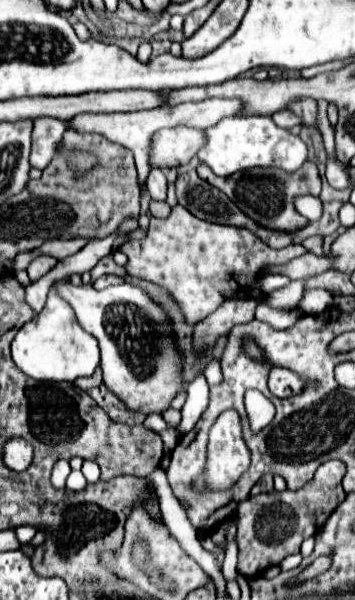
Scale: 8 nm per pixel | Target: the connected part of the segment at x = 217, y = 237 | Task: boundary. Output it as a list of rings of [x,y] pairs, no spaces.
[[[175,205],[167,219],[151,217],[147,237],[143,241],[127,241],[121,251],[129,257],[125,265],[127,273],[131,277],[165,287],[165,291],[169,291],[169,295],[181,307],[187,325],[203,321],[227,299],[223,287],[240,287],[251,291],[259,279],[259,273],[263,273],[267,267],[285,265],[291,259],[307,253],[303,245],[271,249],[251,231],[201,221],[181,205]]]

